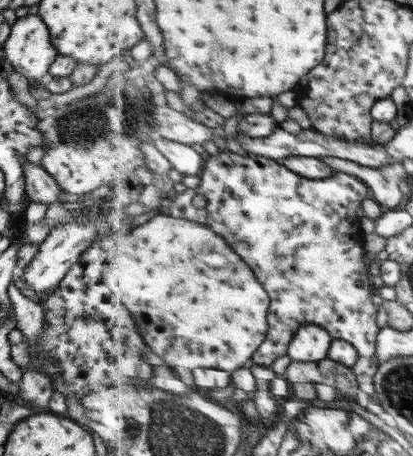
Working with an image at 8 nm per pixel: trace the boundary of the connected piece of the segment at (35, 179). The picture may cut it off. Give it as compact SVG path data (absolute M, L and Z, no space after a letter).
M26 160L22 163L22 174L25 184L25 200L39 202L46 206L52 202L59 202L56 196L62 190L40 165Z

